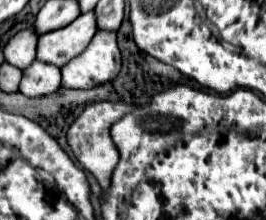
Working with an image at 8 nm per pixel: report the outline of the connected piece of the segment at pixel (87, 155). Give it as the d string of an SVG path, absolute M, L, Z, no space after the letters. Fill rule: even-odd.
M99 101L99 103L85 107L85 111L75 119L75 123L67 131L67 143L71 145L77 161L81 163L83 169L91 171L97 177L97 181L103 189L109 189L111 173L119 163L119 151L111 141L109 129L111 129L113 123L117 123L121 117L125 117L127 113L131 113L135 109L137 109L137 105L125 103L125 101L115 101L115 103L113 101Z

